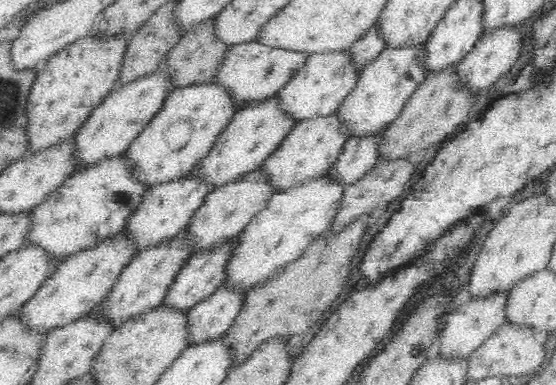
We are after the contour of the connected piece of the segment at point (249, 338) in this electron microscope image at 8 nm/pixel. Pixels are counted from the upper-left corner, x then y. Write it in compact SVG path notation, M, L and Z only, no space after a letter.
M369 214L355 219L339 234L325 233L315 240L271 281L265 282L244 294L239 312L232 325L221 336L230 352L231 366L241 364L259 346L275 338L290 339L305 334L319 316L341 294L341 286L349 279L353 254L358 252L361 236L365 234Z

